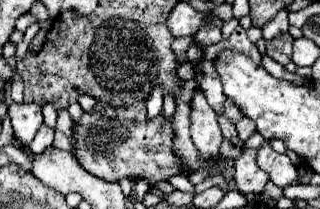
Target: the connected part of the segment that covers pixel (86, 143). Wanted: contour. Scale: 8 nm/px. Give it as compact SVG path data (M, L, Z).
M98 102L92 114L84 114L80 124L74 128L76 136L76 146L74 146L74 156L78 158L80 166L92 172L94 176L108 180L108 182L118 182L120 178L144 178L148 180L150 186L158 180L166 180L168 176L174 174L184 174L180 160L172 152L172 124L164 122L162 116L148 120L146 118L146 104L138 102L132 108L112 108L106 102Z

